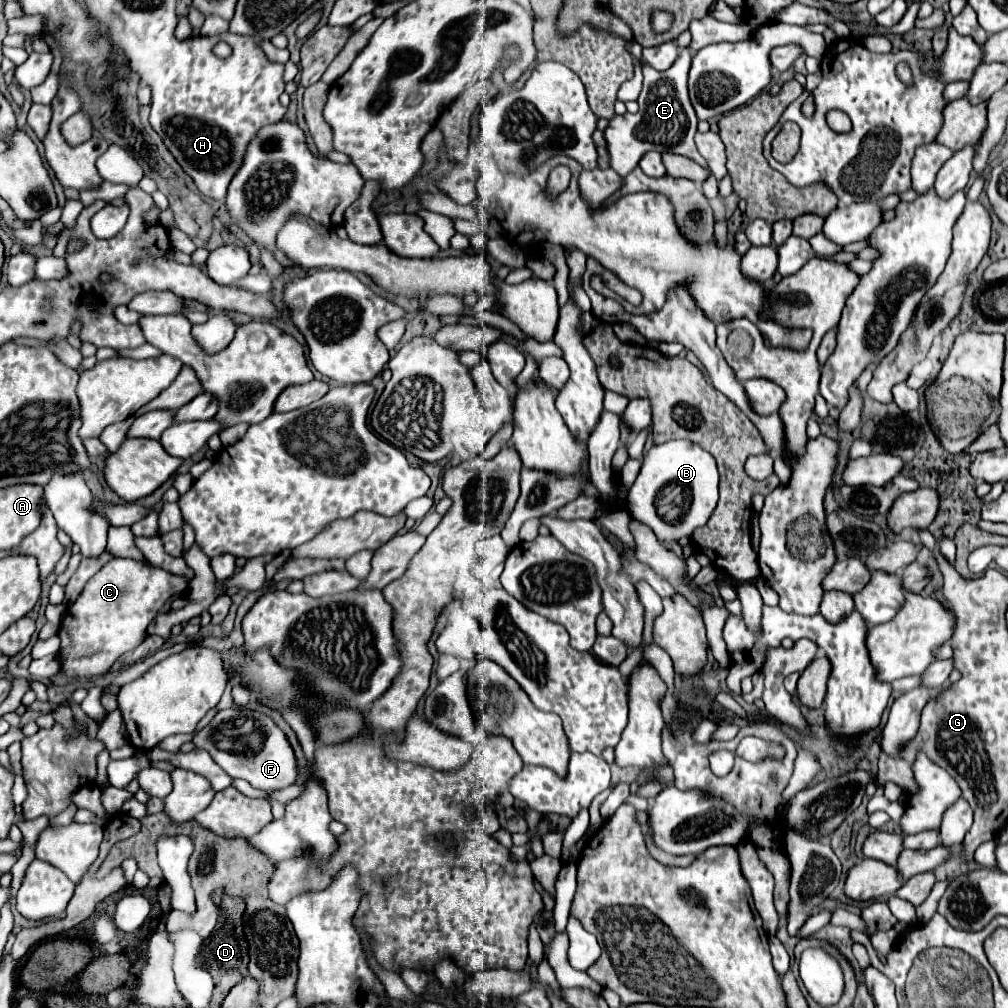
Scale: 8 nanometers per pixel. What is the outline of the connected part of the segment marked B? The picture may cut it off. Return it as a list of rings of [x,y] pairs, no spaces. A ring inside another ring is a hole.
[[[671,440],[653,446],[645,454],[641,472],[629,488],[627,508],[629,514],[647,524],[661,542],[677,542],[683,536],[691,536],[695,528],[707,524],[719,500],[717,488],[719,472],[715,458],[693,442]],[[679,498],[687,498],[687,502],[683,502],[683,514],[679,514],[675,522],[671,522],[671,518],[663,518],[663,510],[667,510],[667,506],[679,506]]]

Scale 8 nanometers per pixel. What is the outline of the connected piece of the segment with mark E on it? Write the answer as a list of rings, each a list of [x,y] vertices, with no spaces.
[[[689,46],[681,50],[679,58],[669,70],[655,70],[647,64],[643,64],[643,90],[639,96],[639,112],[637,114],[623,114],[615,116],[609,122],[609,128],[605,130],[605,138],[609,144],[611,154],[611,168],[617,170],[621,176],[627,176],[643,158],[643,154],[657,150],[657,152],[675,152],[681,156],[687,156],[703,166],[707,166],[705,158],[697,152],[695,146],[695,132],[697,132],[697,116],[689,102],[689,90],[687,90],[687,74],[691,66],[691,52]]]

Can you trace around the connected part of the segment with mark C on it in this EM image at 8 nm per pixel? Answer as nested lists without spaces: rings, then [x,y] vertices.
[[[113,558],[107,562],[85,586],[81,596],[75,604],[67,608],[67,614],[61,624],[61,668],[69,676],[101,676],[105,674],[111,664],[123,654],[133,650],[143,642],[143,636],[147,632],[147,626],[153,622],[153,618],[161,612],[165,612],[167,604],[175,598],[175,594],[181,590],[181,596],[189,588],[189,578],[181,574],[171,574],[159,566],[153,566],[149,562],[139,562],[131,558]]]

